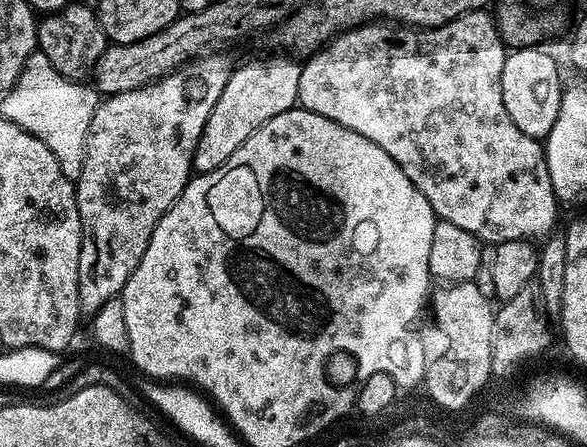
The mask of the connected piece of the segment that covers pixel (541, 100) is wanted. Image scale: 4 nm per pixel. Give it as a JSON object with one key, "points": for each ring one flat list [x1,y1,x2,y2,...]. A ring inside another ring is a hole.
{"points":[[516,47,505,56,502,67,502,103,506,103,506,115,514,119,514,127,522,135,546,139,558,119,562,107,565,82,560,81,560,65,544,50,544,47]]}

